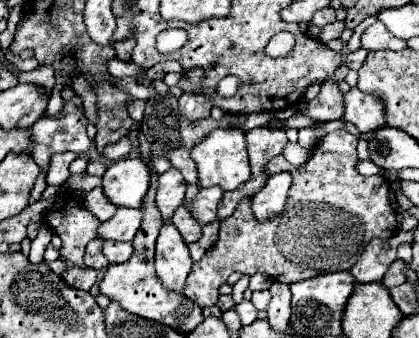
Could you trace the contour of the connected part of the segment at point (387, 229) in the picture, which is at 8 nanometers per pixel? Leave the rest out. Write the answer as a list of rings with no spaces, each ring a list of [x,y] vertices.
[[[347,130],[329,132],[303,166],[293,166],[289,200],[277,218],[261,224],[251,214],[249,200],[241,200],[235,212],[221,220],[219,240],[193,264],[185,296],[197,306],[213,306],[219,286],[233,272],[261,272],[271,278],[279,276],[281,284],[293,284],[327,272],[351,270],[369,240],[391,238],[399,228],[397,212],[387,202],[385,176],[361,176],[357,164],[357,136]]]

